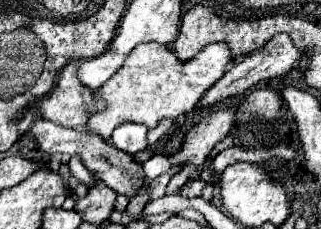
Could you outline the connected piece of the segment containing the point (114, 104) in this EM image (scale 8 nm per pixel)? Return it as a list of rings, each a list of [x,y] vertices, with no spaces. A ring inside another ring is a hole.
[[[226,42],[204,46],[192,60],[178,60],[166,44],[140,44],[128,56],[126,64],[96,94],[106,100],[102,114],[92,114],[88,128],[102,138],[110,138],[112,130],[122,122],[138,122],[156,128],[162,118],[176,118],[196,108],[200,98],[232,68],[234,58]]]

